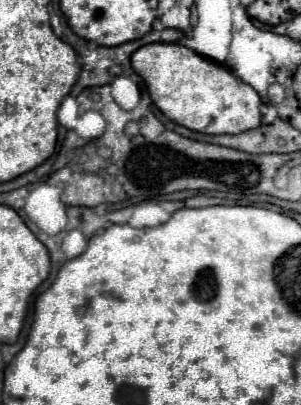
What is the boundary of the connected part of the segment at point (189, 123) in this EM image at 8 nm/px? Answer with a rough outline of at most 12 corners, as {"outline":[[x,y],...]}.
{"outline":[[176,43],[132,69],[186,129],[222,135],[262,121],[258,93]]}

